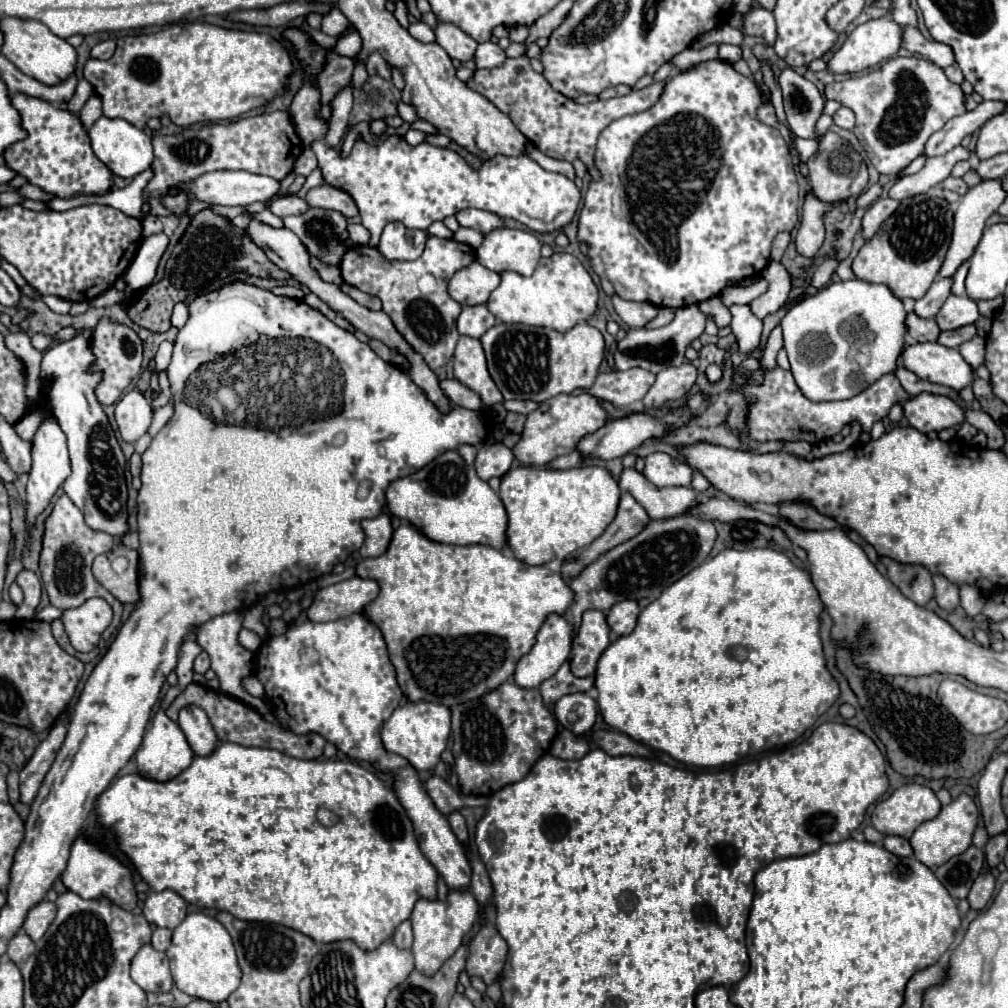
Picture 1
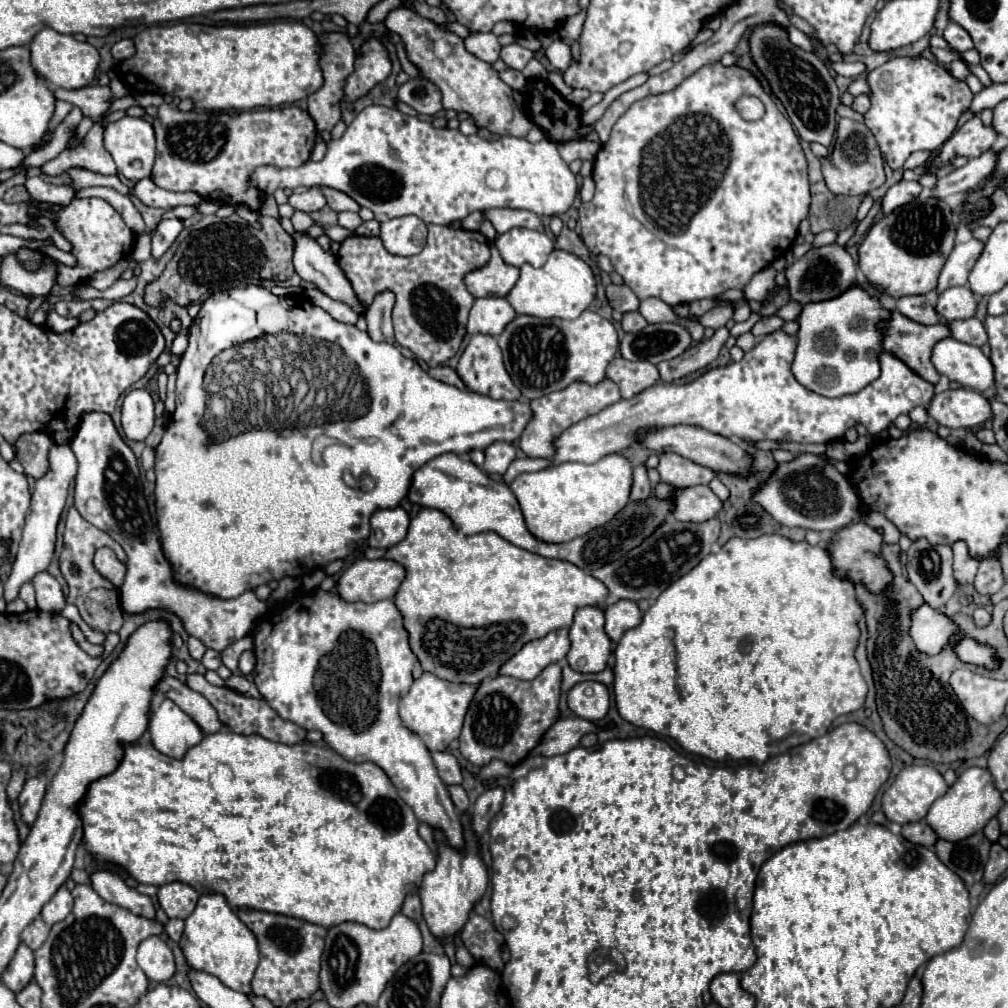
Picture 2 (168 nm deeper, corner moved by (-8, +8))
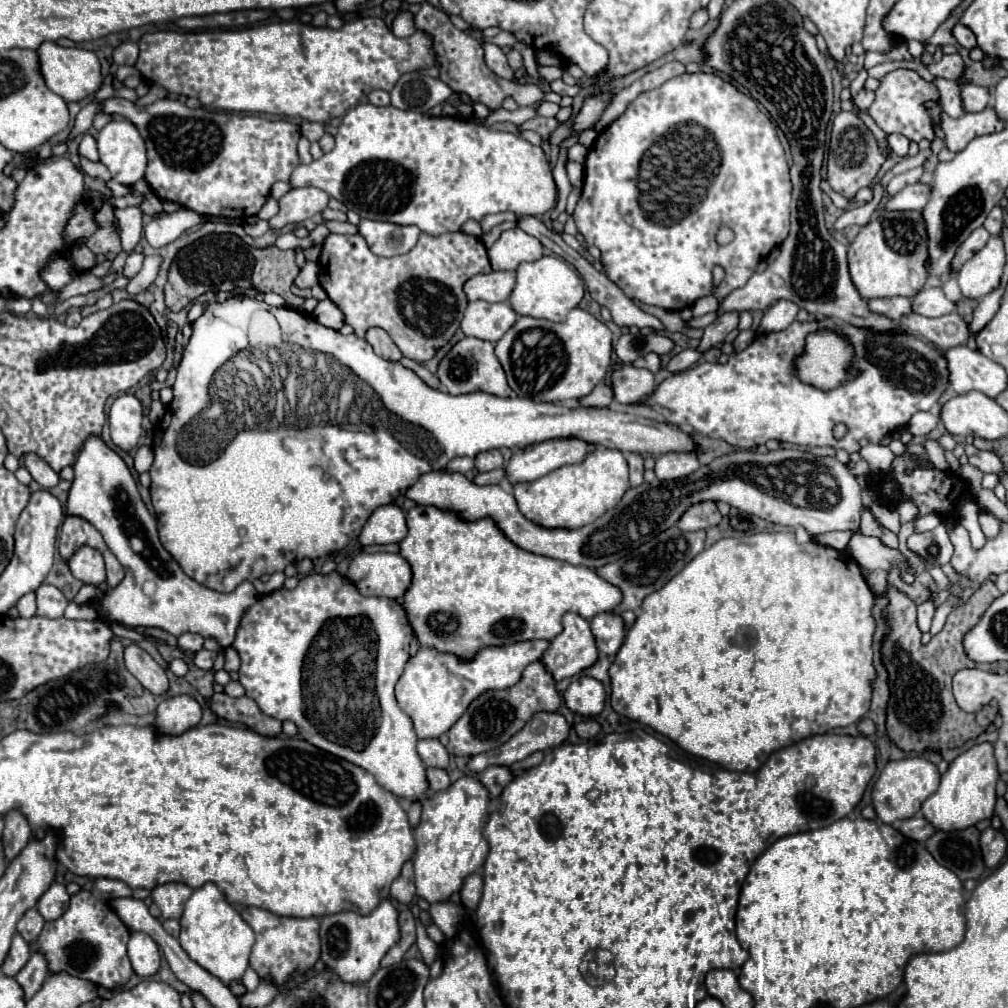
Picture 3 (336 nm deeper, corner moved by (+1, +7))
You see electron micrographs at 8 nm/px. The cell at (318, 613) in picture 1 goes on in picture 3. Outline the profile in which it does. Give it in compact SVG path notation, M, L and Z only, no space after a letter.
M361 553L351 561L345 579L353 583L357 591L365 597L389 597L401 601L405 589L411 583L411 567L397 553Z

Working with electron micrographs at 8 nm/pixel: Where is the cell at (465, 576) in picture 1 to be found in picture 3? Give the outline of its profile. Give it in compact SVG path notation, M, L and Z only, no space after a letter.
M417 505L417 507L407 511L407 527L409 527L409 533L399 543L399 549L401 549L399 555L411 565L413 579L411 579L409 589L403 595L403 603L401 605L403 605L405 613L407 613L409 627L417 635L417 643L419 643L421 649L437 649L439 653L453 653L461 661L471 661L483 647L505 647L505 645L511 645L511 643L517 643L517 641L529 641L529 639L547 639L547 641L551 641L553 637L557 637L561 633L561 629L563 629L561 627L561 617L567 611L573 611L573 613L577 613L577 615L581 615L585 619L591 619L597 613L613 611L613 607L617 607L621 603L621 591L615 585L603 581L595 571L591 571L587 567L575 567L571 563L565 563L565 561L559 561L559 559L551 559L551 557L543 557L543 555L535 555L535 553L523 551L517 545L513 545L497 529L497 525L491 519L479 519L479 521L467 523L467 521L457 519L453 513L441 511L437 507L421 507L421 505Z

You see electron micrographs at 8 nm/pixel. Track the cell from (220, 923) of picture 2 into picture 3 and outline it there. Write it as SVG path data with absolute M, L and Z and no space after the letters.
M205 883L203 887L195 889L189 901L185 903L185 911L179 921L181 921L179 943L185 949L185 953L203 969L207 969L211 975L221 979L225 985L241 983L241 977L249 967L249 955L255 943L255 933L241 919L241 915L225 901L217 885Z

